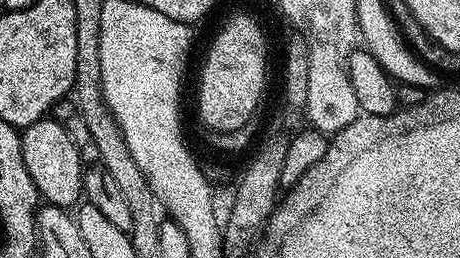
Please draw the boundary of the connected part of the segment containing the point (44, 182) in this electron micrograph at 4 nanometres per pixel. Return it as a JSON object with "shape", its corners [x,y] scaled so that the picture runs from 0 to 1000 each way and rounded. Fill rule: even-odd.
{"shape":[[[93,453],[61,484],[46,512],[46,531],[52,643],[59,647],[61,686],[70,686],[85,760],[113,798],[159,806],[180,767],[183,601],[150,523],[148,500],[115,453]]]}

